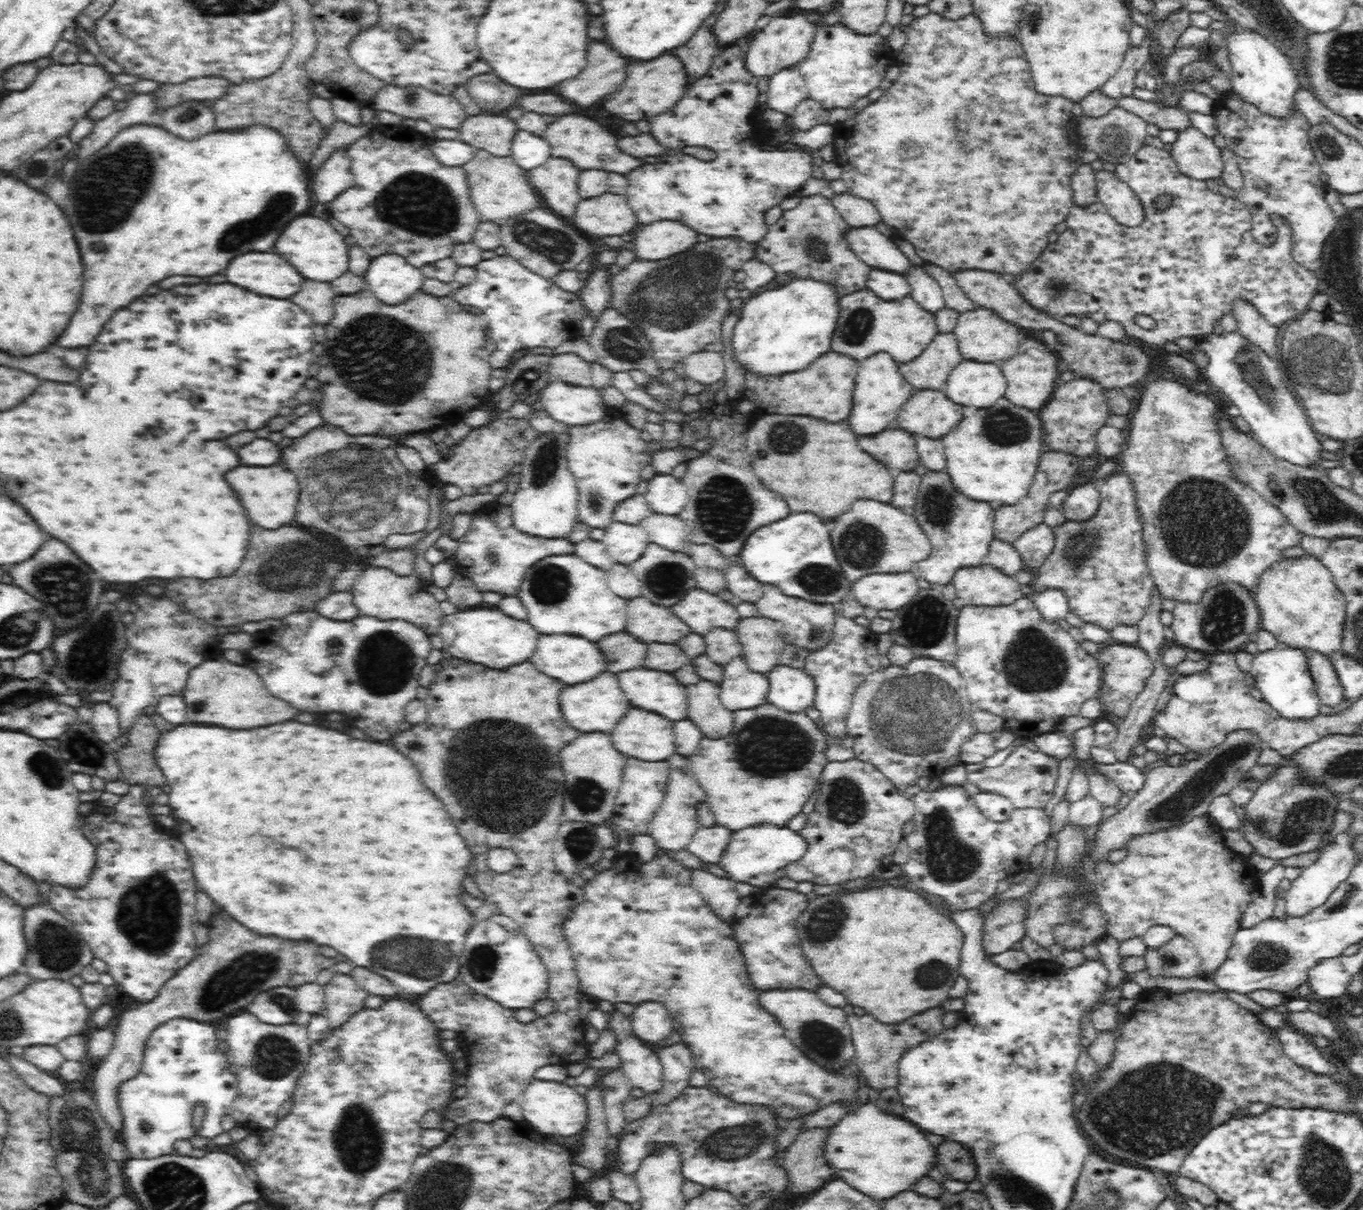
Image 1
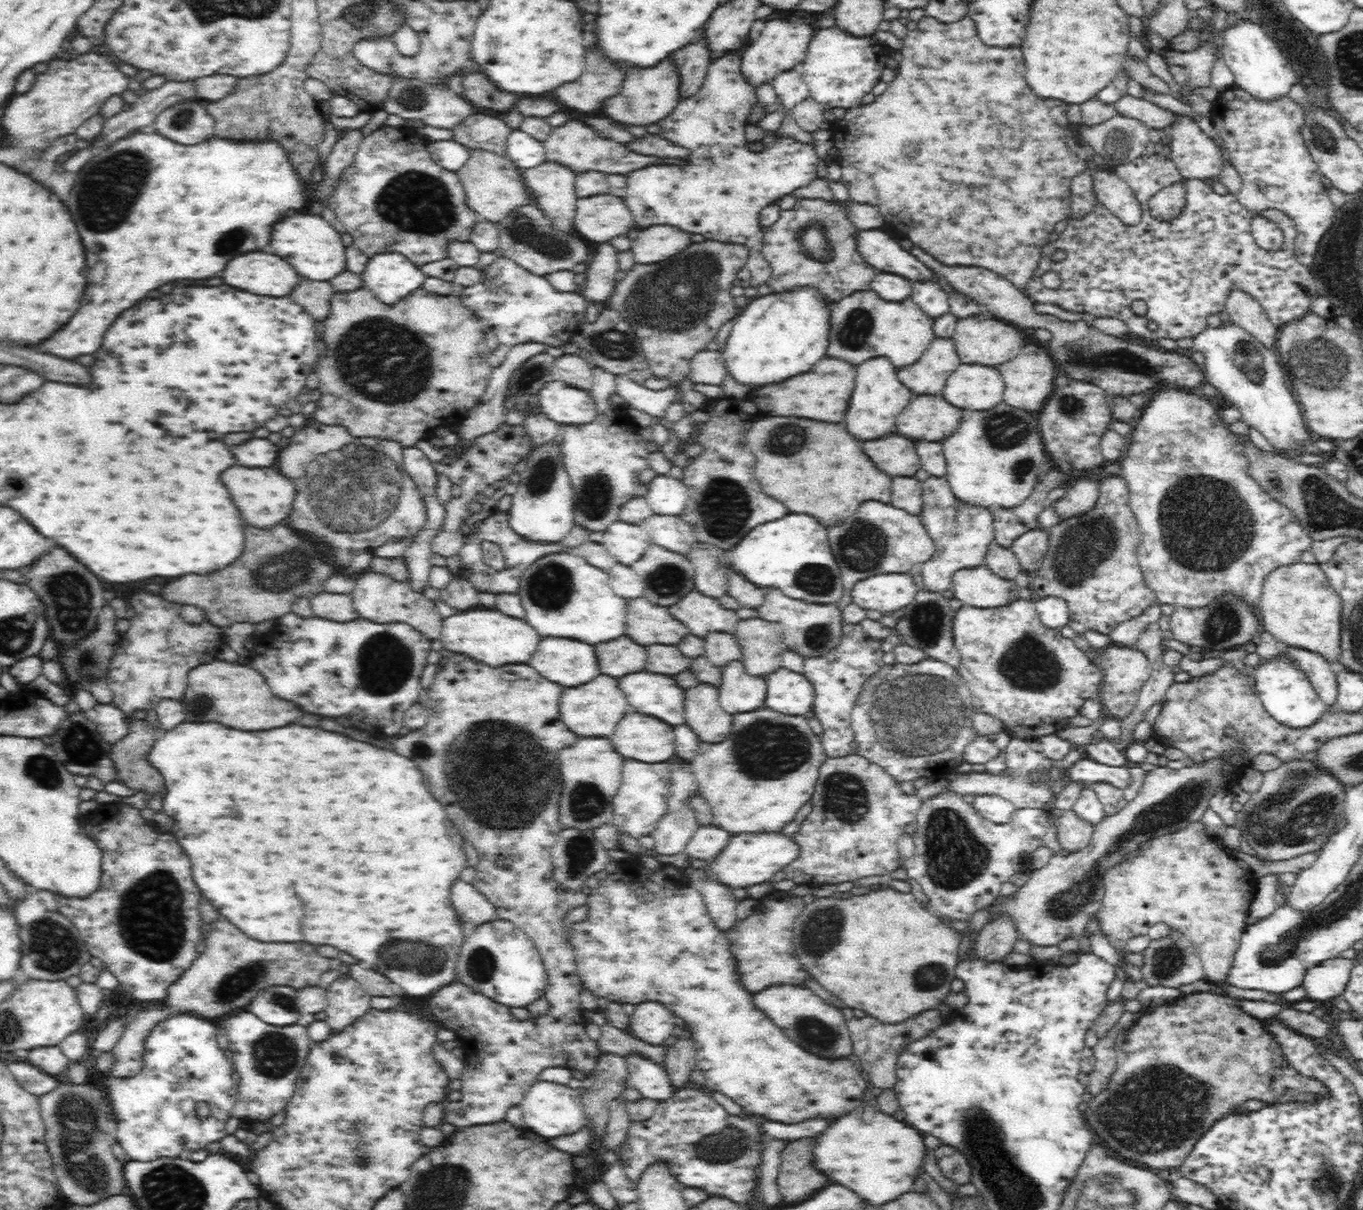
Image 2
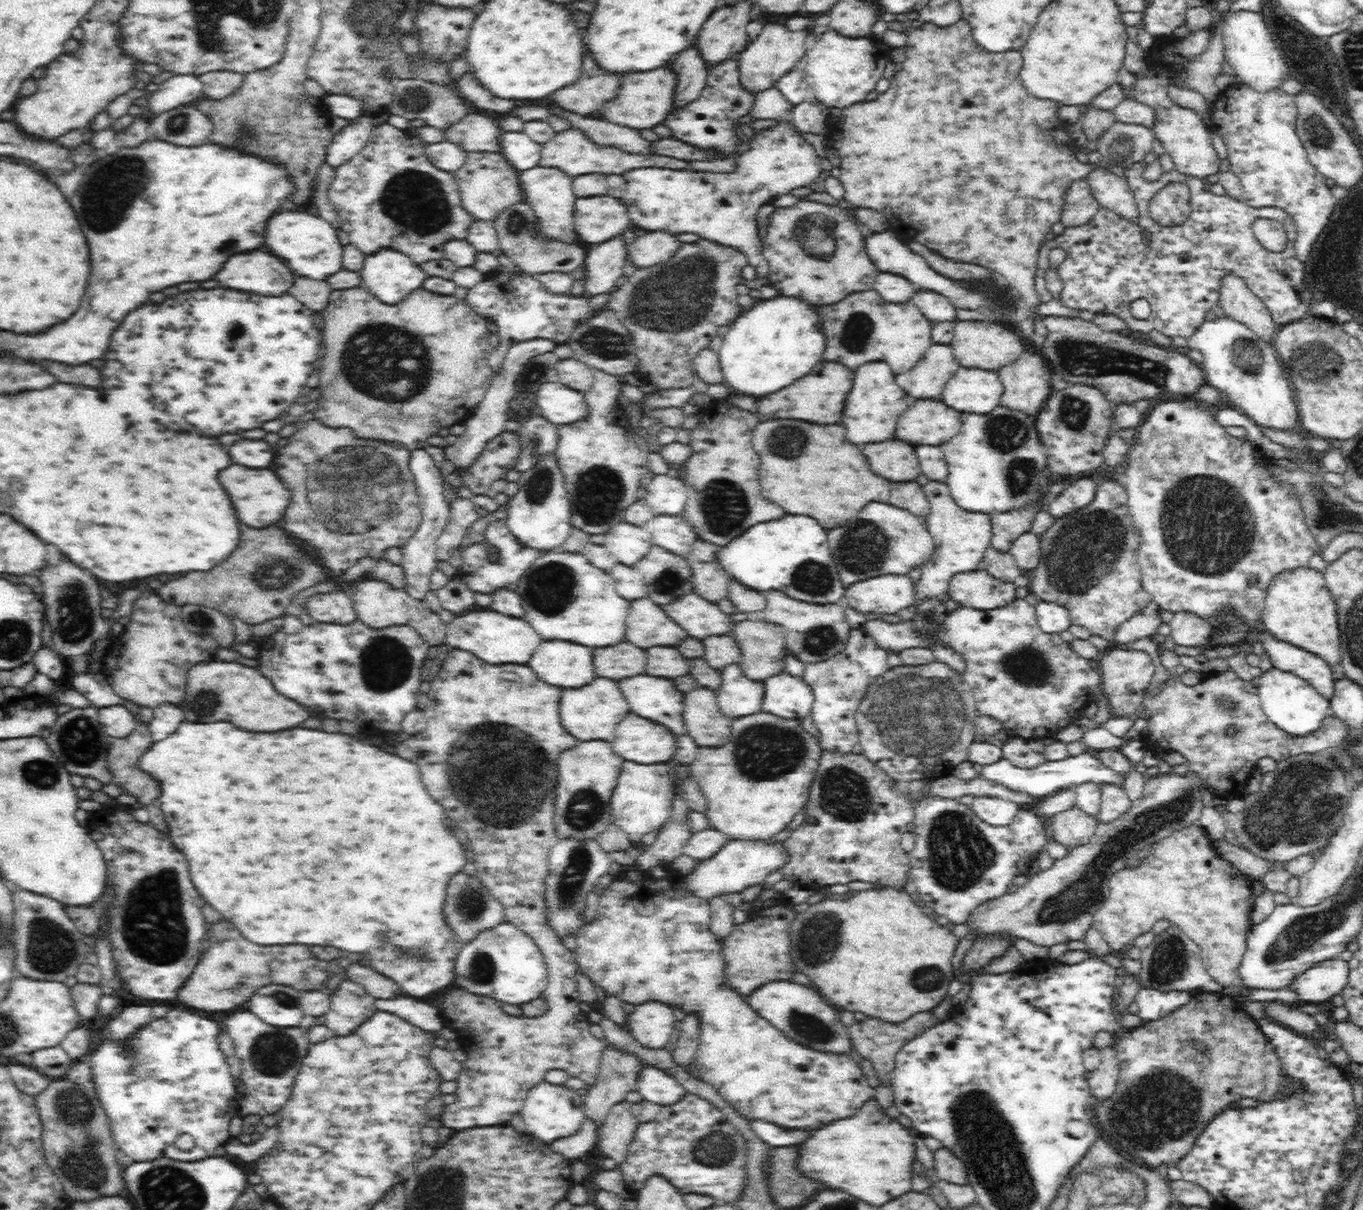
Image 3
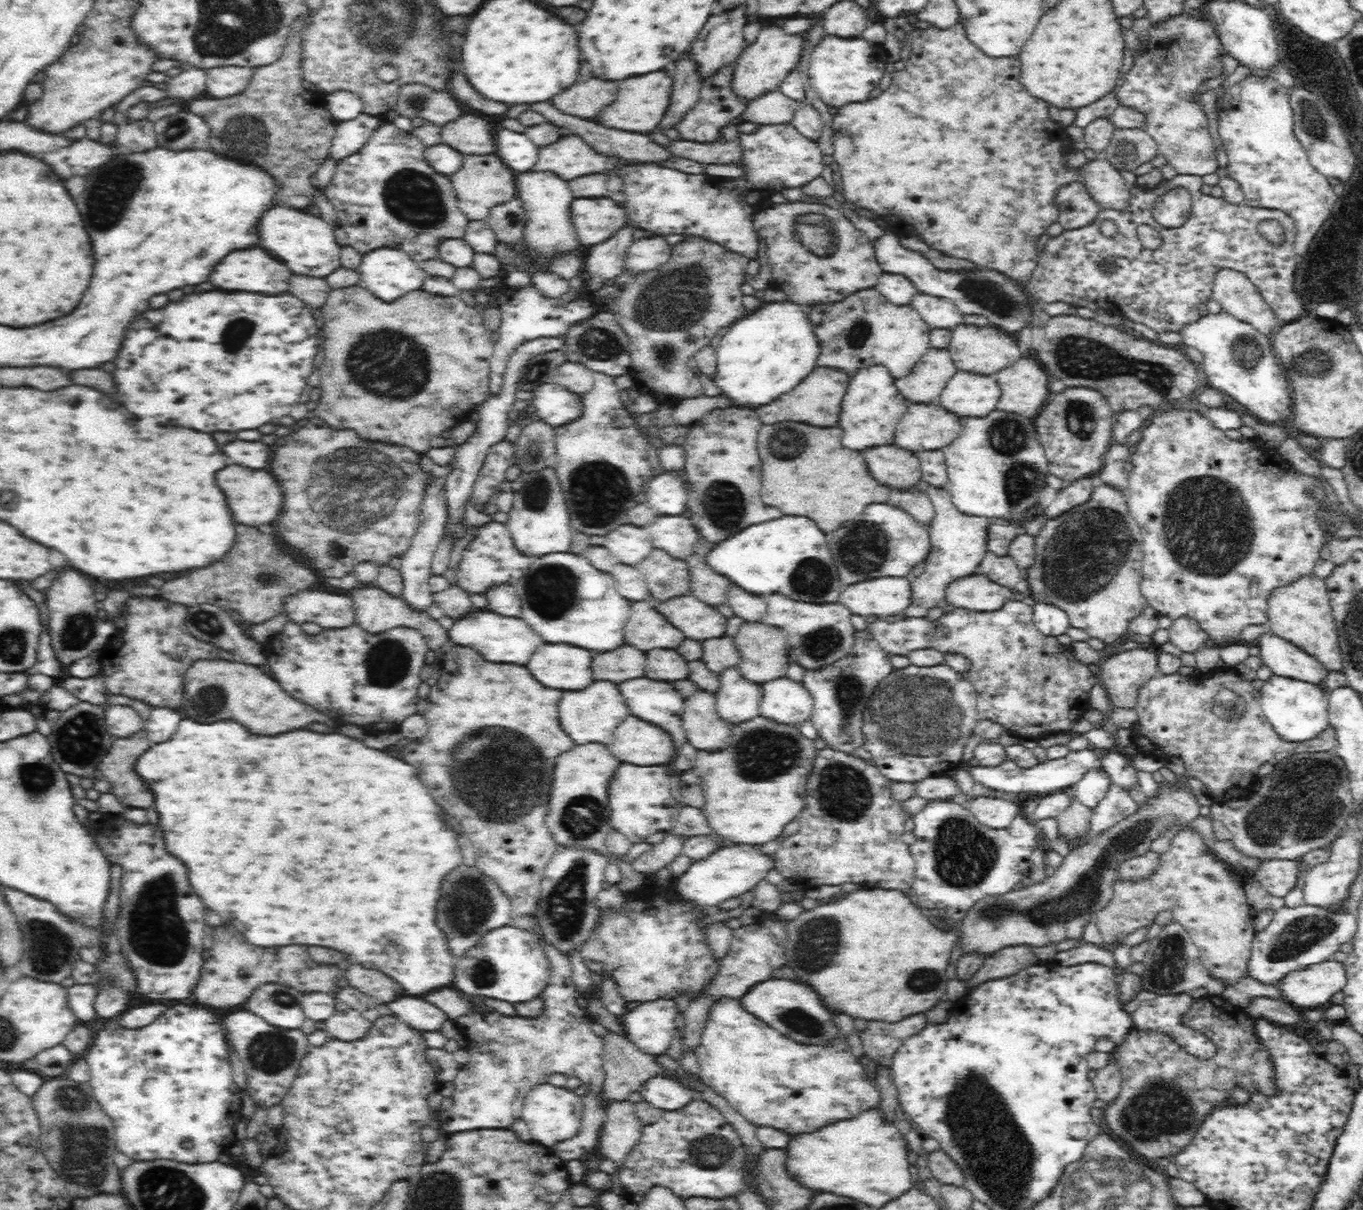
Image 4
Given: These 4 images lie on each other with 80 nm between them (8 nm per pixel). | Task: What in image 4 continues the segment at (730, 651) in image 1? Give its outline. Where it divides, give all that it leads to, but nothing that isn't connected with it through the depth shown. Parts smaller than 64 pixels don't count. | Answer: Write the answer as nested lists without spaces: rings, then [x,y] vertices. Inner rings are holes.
[[[714,638],[702,642],[702,662],[710,672],[720,675],[722,671],[734,669],[741,662],[740,654],[731,638]]]

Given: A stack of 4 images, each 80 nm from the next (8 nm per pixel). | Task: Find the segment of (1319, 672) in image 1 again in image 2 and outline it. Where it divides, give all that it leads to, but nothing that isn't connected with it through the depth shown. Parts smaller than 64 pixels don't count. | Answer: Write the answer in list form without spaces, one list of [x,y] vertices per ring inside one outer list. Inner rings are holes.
[[[1278,644],[1278,658],[1280,662],[1286,665],[1292,665],[1298,672],[1302,672],[1306,680],[1310,681],[1319,697],[1328,705],[1334,705],[1337,690],[1337,675],[1332,671],[1330,662],[1326,661],[1320,654],[1309,652],[1291,645]]]

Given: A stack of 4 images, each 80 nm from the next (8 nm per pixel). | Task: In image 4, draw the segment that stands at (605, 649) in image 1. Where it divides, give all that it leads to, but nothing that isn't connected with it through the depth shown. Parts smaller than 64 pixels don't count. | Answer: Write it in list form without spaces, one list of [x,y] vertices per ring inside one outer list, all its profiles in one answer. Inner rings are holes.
[[[622,646],[610,654],[592,656],[594,680],[610,680],[620,684],[630,678],[644,676],[644,654],[638,648]]]

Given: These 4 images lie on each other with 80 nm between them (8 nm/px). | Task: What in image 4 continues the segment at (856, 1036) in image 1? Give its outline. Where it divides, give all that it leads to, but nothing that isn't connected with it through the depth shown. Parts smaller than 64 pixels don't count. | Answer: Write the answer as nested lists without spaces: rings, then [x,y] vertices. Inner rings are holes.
[[[922,1014],[901,1018],[898,1022],[868,1022],[868,1030],[858,1033],[865,1055],[878,1066],[891,1067],[897,1048],[910,1036],[924,1030],[927,1020]]]

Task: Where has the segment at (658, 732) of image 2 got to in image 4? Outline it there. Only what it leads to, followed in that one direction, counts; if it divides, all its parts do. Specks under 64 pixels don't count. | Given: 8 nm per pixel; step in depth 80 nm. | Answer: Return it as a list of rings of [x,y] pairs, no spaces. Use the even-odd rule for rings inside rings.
[[[632,715],[615,730],[614,742],[608,749],[621,763],[636,766],[666,766],[676,753],[673,738],[664,729]]]

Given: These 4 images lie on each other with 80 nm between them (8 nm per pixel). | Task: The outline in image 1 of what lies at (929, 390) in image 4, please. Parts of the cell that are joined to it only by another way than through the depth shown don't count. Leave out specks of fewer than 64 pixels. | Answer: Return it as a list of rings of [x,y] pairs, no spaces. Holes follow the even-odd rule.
[[[954,333],[937,334],[912,362],[899,365],[898,371],[914,390],[940,391],[949,374],[963,361]]]

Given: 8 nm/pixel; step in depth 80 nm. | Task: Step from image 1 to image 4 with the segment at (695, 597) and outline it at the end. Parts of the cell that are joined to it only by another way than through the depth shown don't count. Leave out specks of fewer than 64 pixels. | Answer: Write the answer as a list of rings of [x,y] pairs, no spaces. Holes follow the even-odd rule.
[[[678,596],[670,598],[666,602],[656,602],[654,608],[672,624],[676,626],[680,632],[686,634],[686,638],[694,638],[694,640],[706,640],[706,638],[720,638],[724,636],[724,622],[726,618],[720,616],[720,612],[716,608],[710,608],[697,600],[694,596]]]

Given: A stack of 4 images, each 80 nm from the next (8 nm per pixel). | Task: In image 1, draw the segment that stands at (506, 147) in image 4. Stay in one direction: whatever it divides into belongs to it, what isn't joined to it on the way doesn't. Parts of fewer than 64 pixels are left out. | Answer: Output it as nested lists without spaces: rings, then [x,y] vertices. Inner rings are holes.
[[[517,131],[510,142],[510,157],[525,172],[545,164],[550,157],[550,147],[543,138]]]

